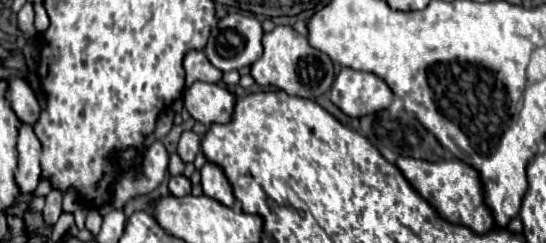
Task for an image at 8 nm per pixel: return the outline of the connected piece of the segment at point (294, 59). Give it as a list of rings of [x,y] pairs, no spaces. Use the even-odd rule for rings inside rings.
[[[277,26],[275,30],[263,34],[263,56],[251,64],[251,76],[261,86],[275,86],[291,96],[313,98],[313,100],[325,94],[335,80],[333,62],[329,60],[329,56],[319,50],[313,50],[307,38],[297,34],[291,26]],[[313,52],[315,52],[315,62],[313,62]]]

